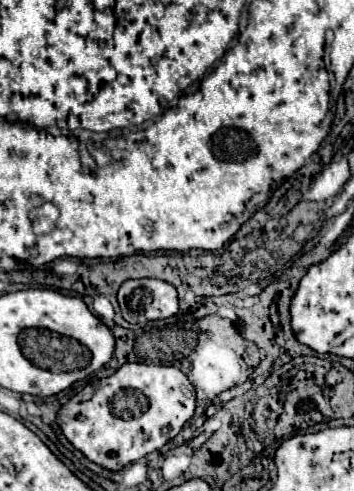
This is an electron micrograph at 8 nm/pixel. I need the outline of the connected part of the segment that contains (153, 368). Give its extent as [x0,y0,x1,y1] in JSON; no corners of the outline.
[56,363,196,471]

